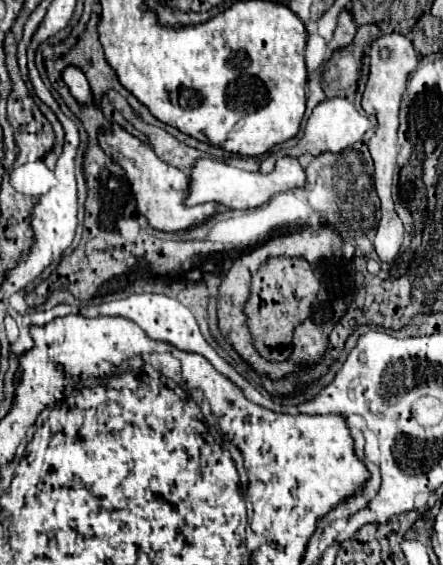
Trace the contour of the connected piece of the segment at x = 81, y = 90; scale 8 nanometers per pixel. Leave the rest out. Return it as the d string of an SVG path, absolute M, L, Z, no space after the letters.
M67 67L63 71L63 81L67 83L71 95L79 101L79 103L91 103L91 89L89 89L89 83L83 75L81 69L77 67Z

